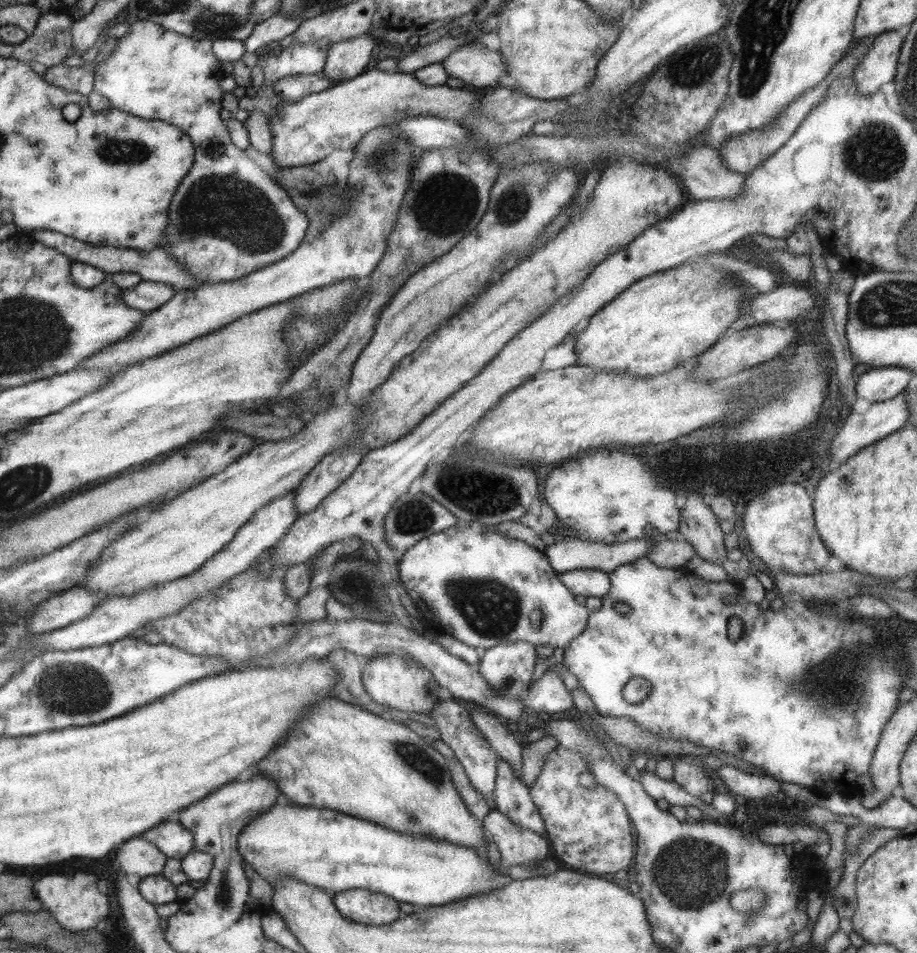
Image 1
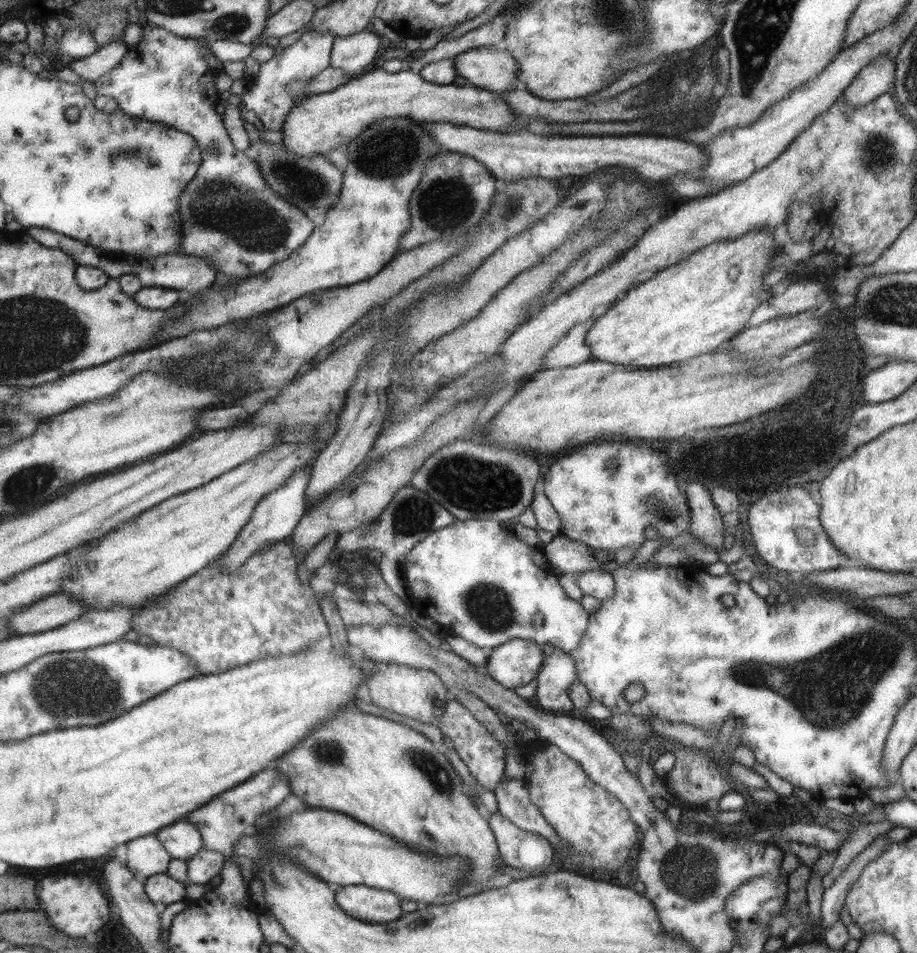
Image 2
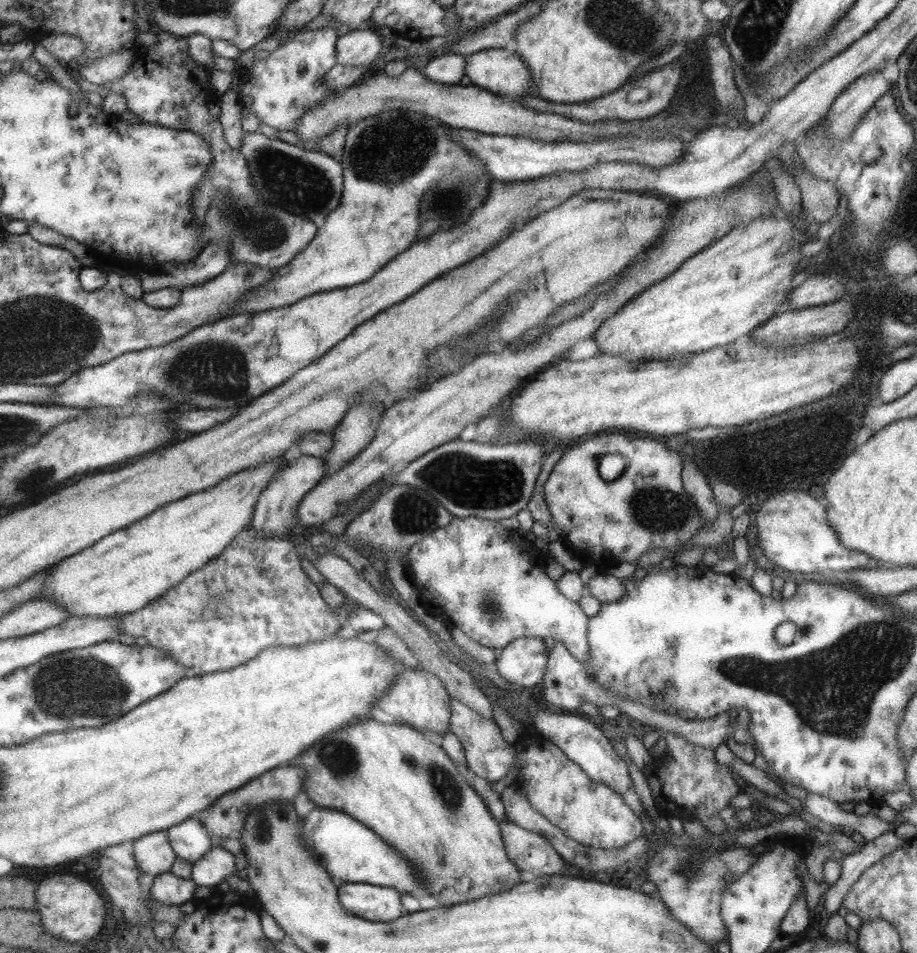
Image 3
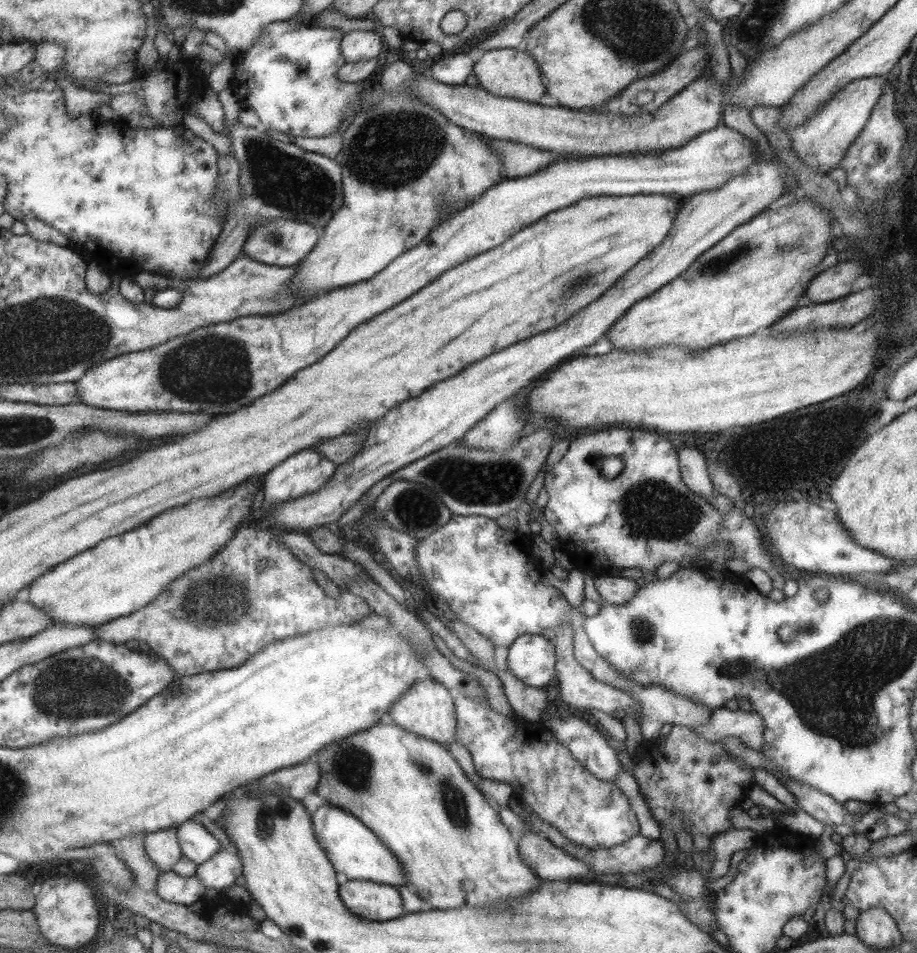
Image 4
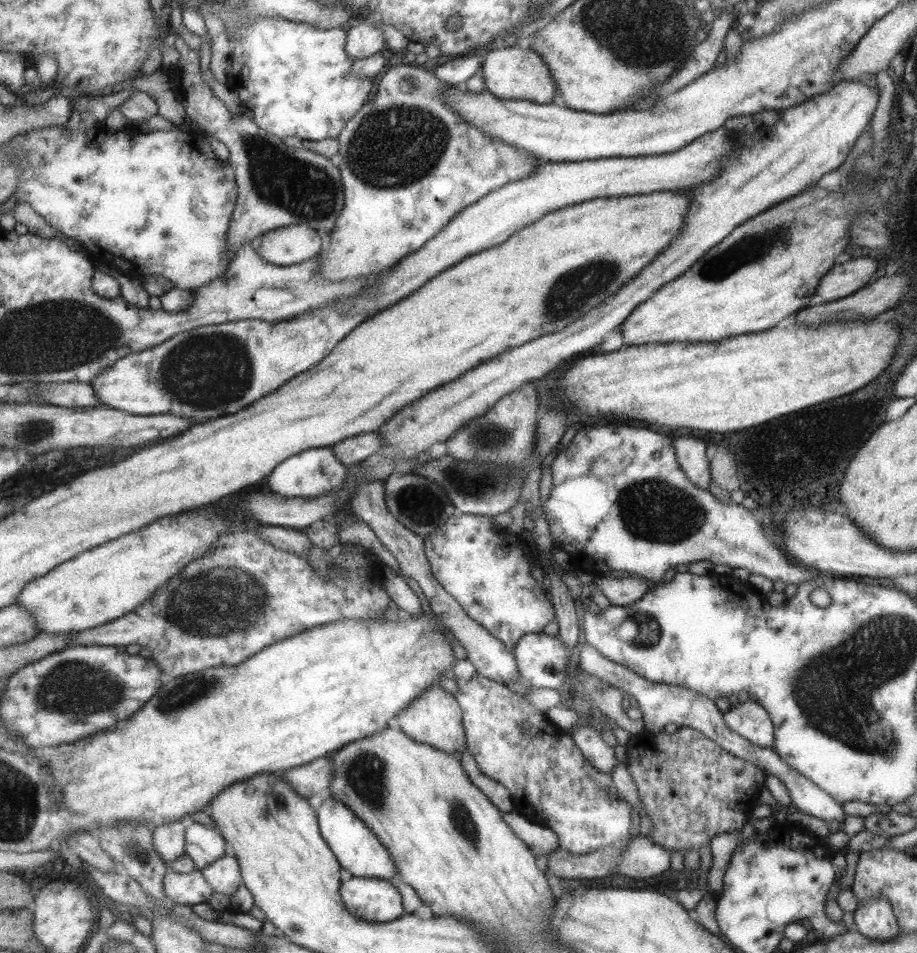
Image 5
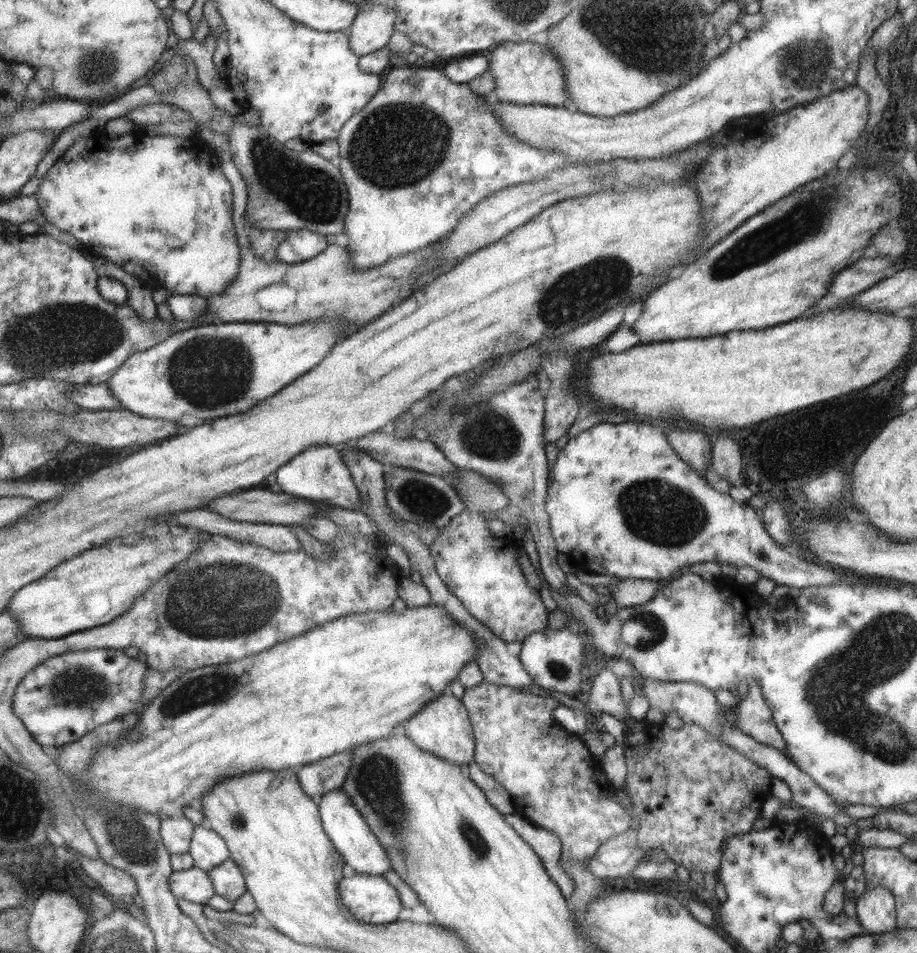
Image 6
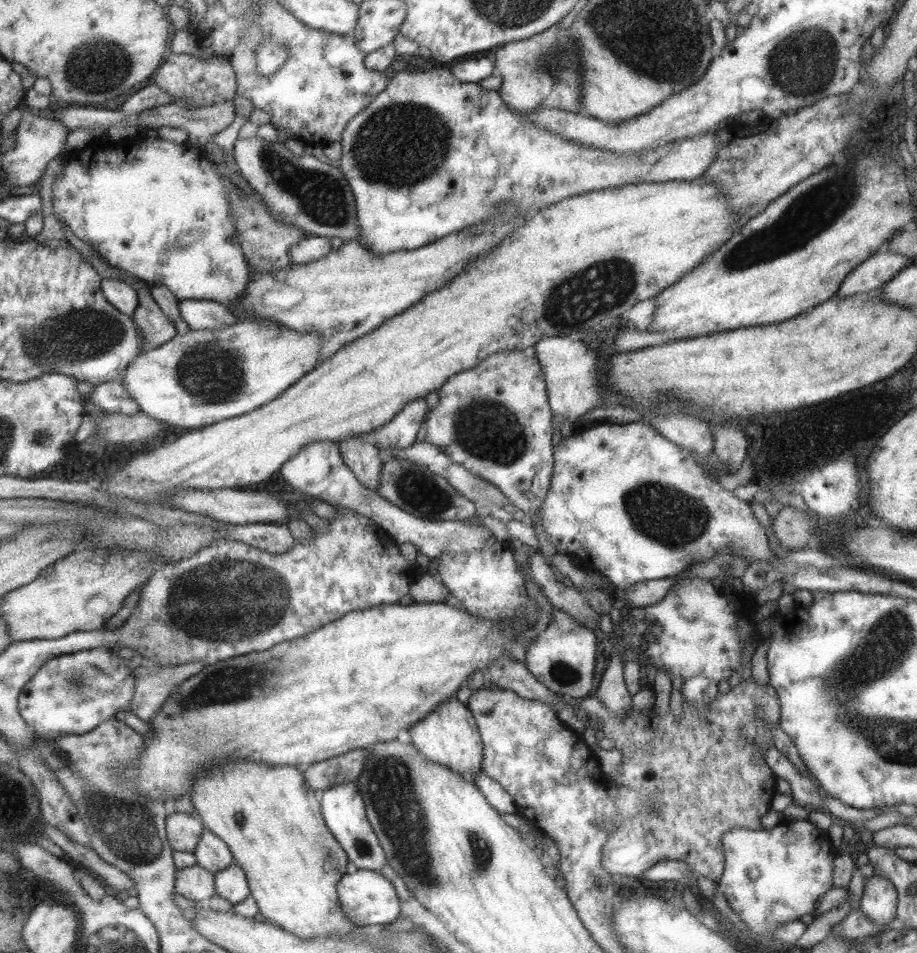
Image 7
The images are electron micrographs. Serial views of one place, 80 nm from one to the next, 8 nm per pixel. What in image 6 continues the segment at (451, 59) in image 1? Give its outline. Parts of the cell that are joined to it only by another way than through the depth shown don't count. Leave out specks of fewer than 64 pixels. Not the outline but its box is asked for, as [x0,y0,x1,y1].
[488,41,568,105]

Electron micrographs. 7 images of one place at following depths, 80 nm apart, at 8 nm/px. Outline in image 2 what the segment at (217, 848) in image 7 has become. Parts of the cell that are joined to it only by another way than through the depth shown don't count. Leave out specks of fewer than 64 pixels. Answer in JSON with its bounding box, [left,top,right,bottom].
[152,817,201,861]

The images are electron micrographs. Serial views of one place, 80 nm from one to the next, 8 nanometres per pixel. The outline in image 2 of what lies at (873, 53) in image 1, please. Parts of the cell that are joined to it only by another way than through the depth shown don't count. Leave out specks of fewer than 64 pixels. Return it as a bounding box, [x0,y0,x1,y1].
[841,55,894,106]

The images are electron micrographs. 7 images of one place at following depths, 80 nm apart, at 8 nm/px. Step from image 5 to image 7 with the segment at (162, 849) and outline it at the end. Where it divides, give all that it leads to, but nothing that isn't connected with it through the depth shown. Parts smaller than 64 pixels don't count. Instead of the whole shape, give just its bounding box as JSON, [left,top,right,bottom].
[164,812,204,852]

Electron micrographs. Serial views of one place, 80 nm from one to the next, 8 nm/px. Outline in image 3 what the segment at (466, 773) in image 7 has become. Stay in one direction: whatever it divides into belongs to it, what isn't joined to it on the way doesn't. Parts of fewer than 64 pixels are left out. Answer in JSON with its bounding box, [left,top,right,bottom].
[376,669,450,734]

